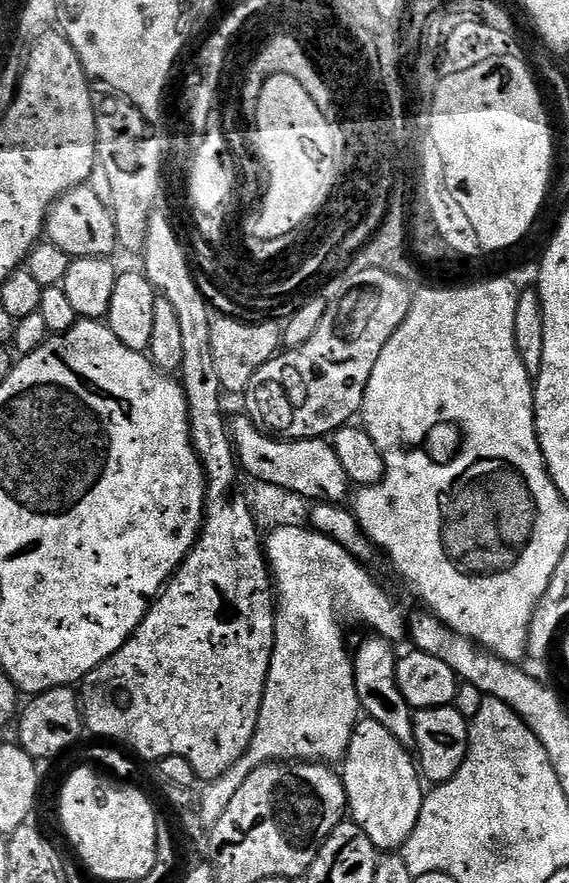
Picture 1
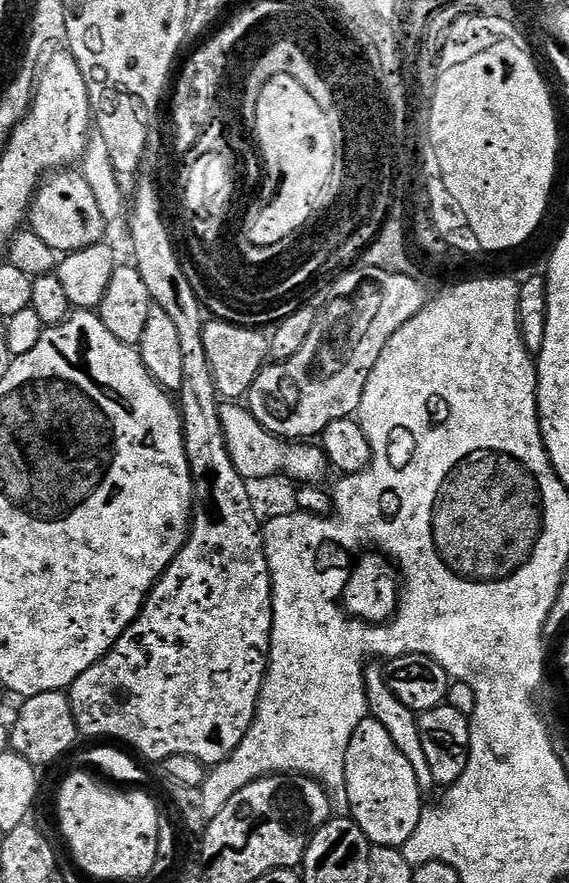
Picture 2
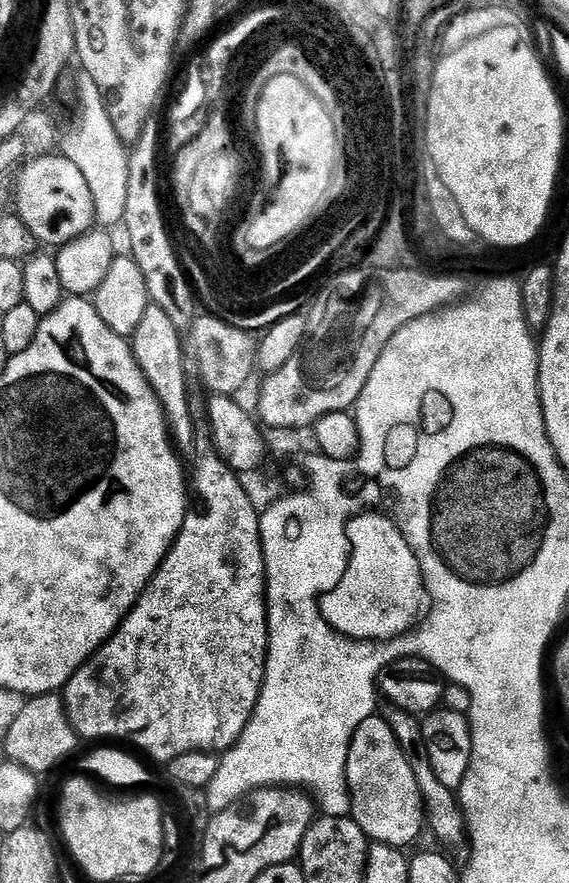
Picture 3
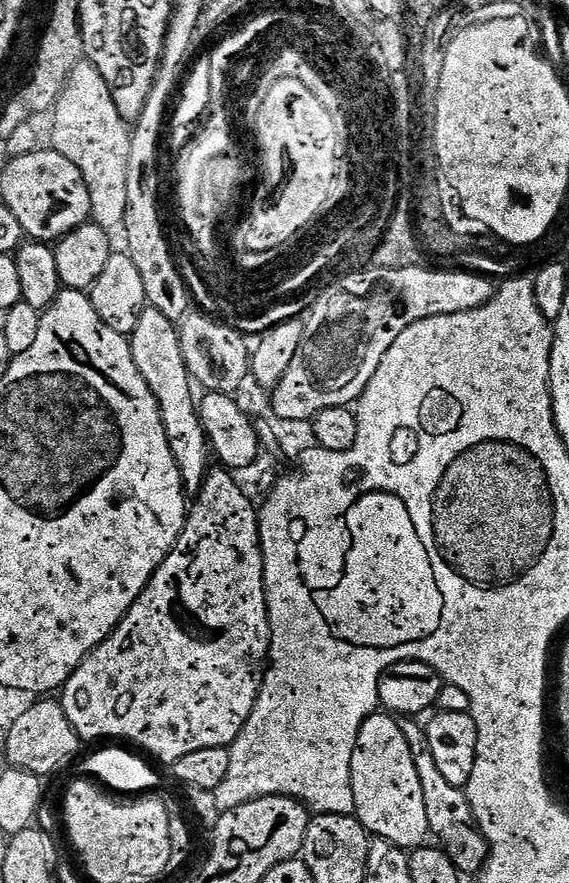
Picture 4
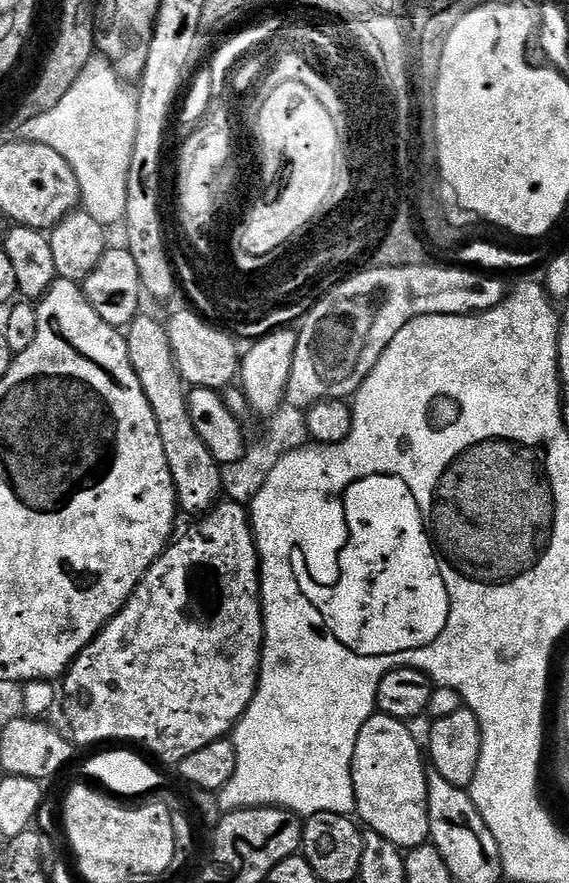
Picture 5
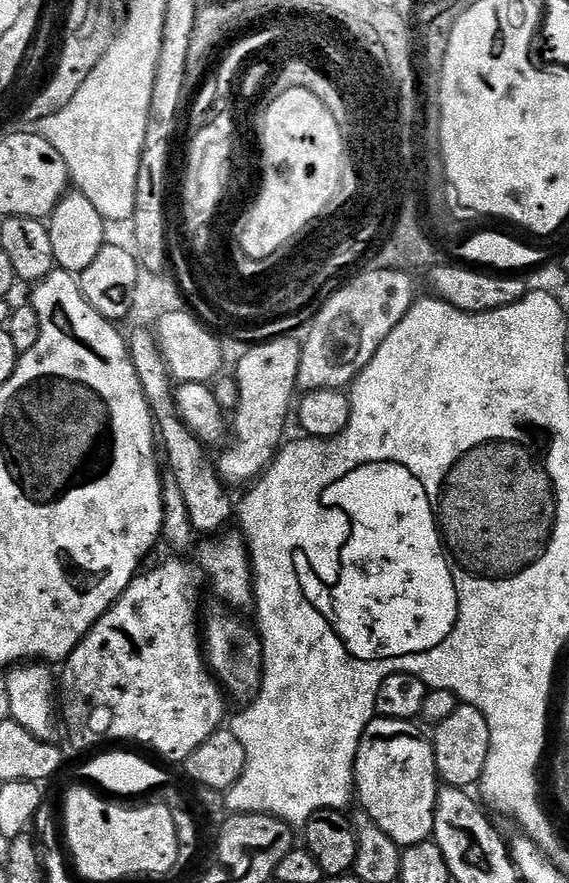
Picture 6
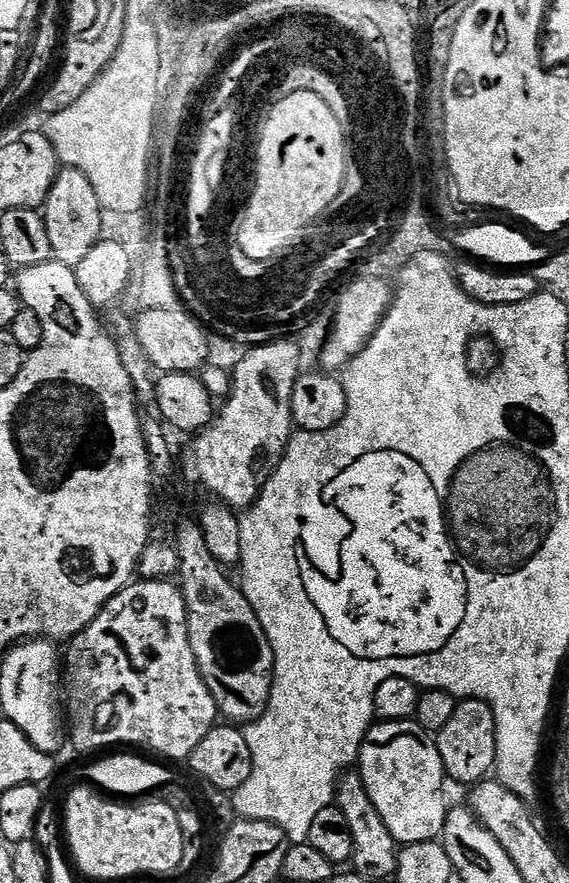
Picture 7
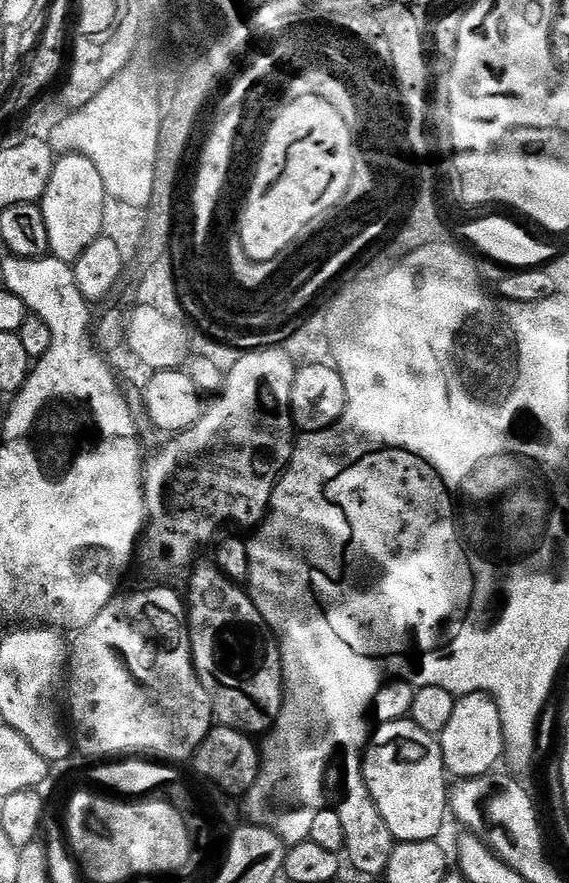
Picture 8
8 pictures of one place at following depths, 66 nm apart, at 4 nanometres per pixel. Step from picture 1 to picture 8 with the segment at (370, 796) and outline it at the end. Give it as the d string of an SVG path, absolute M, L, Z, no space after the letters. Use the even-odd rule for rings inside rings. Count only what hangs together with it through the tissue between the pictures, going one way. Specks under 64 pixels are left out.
M410 718L381 724L371 733L363 749L362 759L366 786L370 786L370 794L378 805L378 814L382 814L386 826L390 826L390 834L394 834L397 842L436 840L444 828L444 815L447 817L450 812L450 780L444 770L439 739L426 734L426 730L418 730L418 726Z

